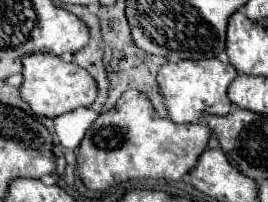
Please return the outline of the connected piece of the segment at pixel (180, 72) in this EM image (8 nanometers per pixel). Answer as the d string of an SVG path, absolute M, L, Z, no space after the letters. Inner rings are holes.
M203 59L203 61L179 61L167 63L159 69L157 81L161 95L165 99L169 117L183 125L183 123L197 123L205 115L229 115L233 111L233 103L227 97L229 83L237 77L237 71L231 63L221 63L219 59Z

